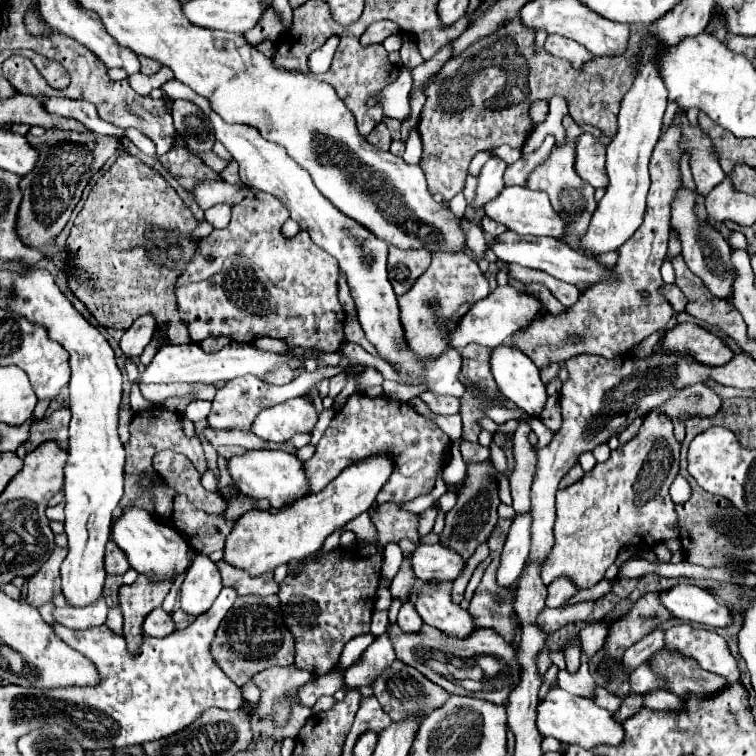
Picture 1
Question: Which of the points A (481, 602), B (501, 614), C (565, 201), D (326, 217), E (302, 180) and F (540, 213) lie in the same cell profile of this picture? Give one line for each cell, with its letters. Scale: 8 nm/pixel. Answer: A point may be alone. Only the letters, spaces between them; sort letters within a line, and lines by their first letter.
A B
C
D E
F

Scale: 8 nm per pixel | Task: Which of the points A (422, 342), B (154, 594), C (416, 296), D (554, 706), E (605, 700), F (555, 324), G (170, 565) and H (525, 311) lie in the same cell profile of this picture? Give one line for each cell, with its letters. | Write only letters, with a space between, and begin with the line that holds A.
A C
B
D
E
F
G
H

